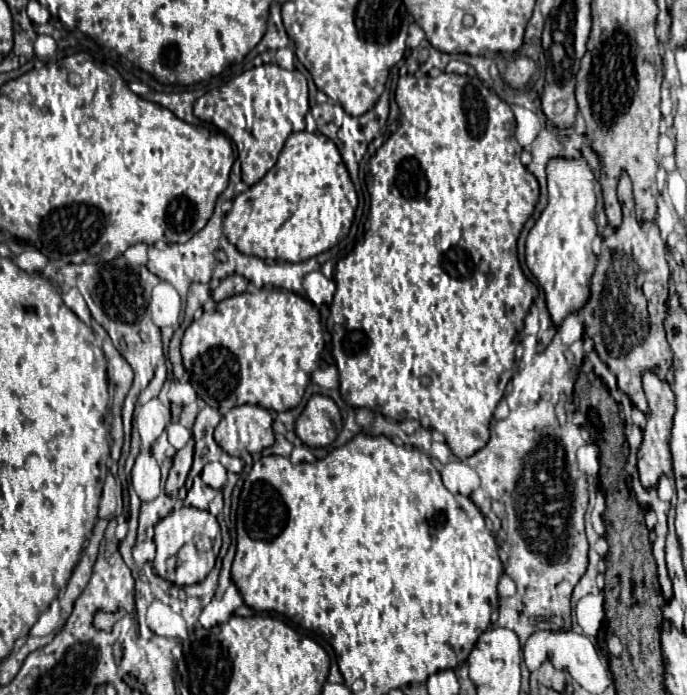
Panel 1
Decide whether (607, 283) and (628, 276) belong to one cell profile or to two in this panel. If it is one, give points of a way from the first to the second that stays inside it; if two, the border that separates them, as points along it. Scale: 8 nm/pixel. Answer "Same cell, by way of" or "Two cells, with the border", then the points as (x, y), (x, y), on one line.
Same cell, by way of (618, 283)

